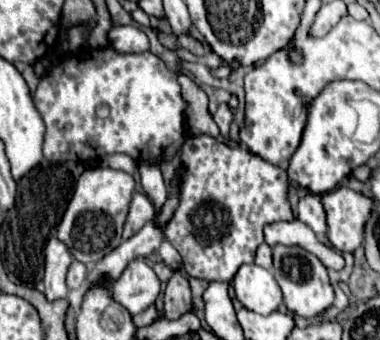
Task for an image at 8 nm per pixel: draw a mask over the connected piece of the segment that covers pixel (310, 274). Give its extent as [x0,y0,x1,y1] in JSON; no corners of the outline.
[272,245,336,317]

